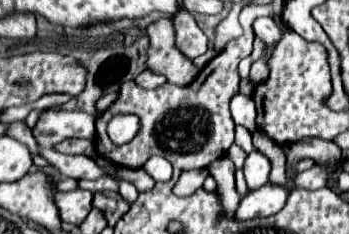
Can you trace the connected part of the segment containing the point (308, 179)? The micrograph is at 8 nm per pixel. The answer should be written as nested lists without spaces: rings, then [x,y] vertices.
[[[315,165],[309,171],[299,173],[299,177],[295,179],[293,187],[303,187],[303,189],[321,189],[327,185],[327,173],[323,165]]]

